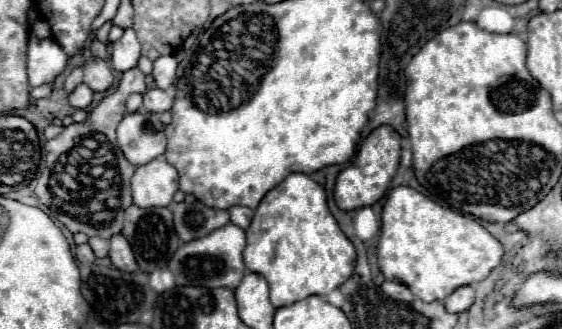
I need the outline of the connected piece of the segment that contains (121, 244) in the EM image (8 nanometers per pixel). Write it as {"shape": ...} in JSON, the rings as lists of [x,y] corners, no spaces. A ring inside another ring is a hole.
{"shape":[[[117,234],[111,238],[111,248],[109,248],[109,260],[115,268],[123,272],[135,272],[137,262],[133,258],[133,250],[129,248],[129,242],[125,240],[123,234]]]}

